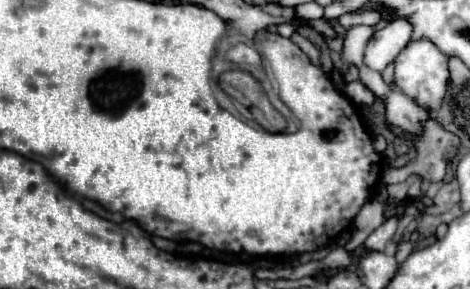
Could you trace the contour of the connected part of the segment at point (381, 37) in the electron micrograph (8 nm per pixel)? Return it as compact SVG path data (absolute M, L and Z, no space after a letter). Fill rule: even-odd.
M392 20L382 30L378 30L364 52L366 66L382 72L396 56L404 50L412 34L412 26L406 20Z

